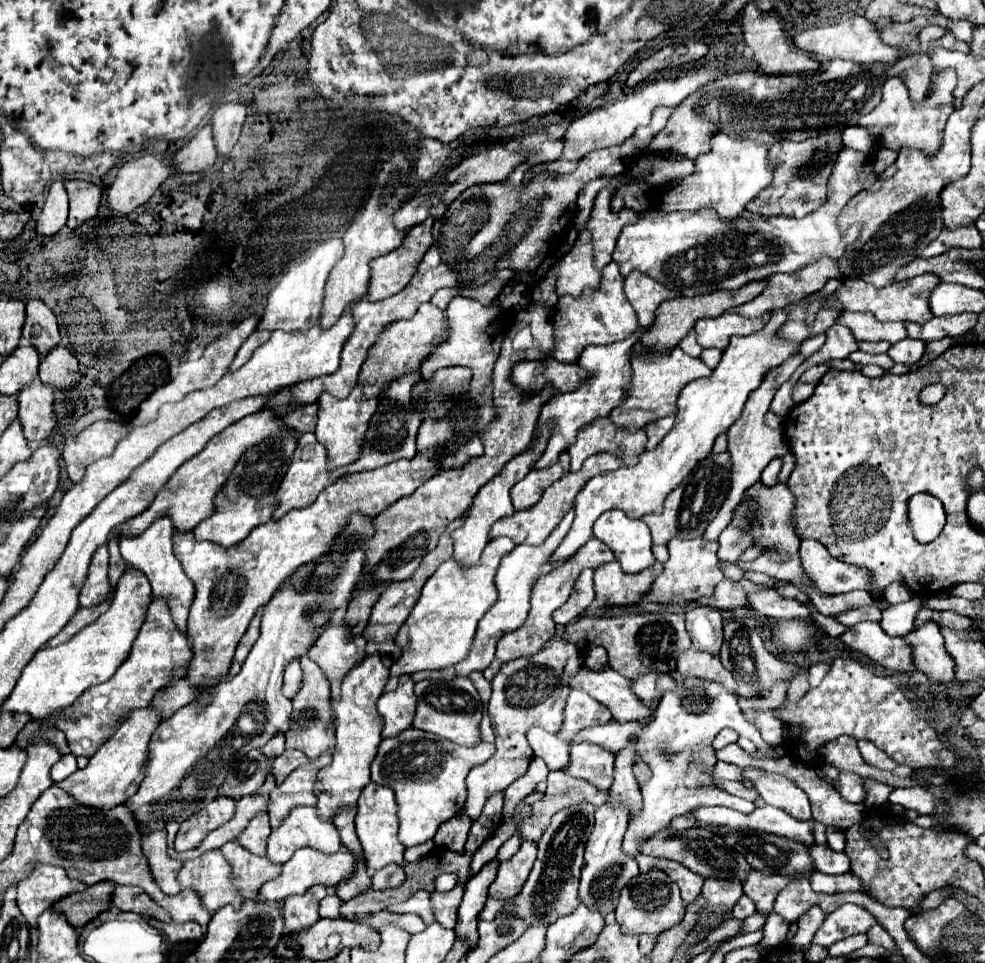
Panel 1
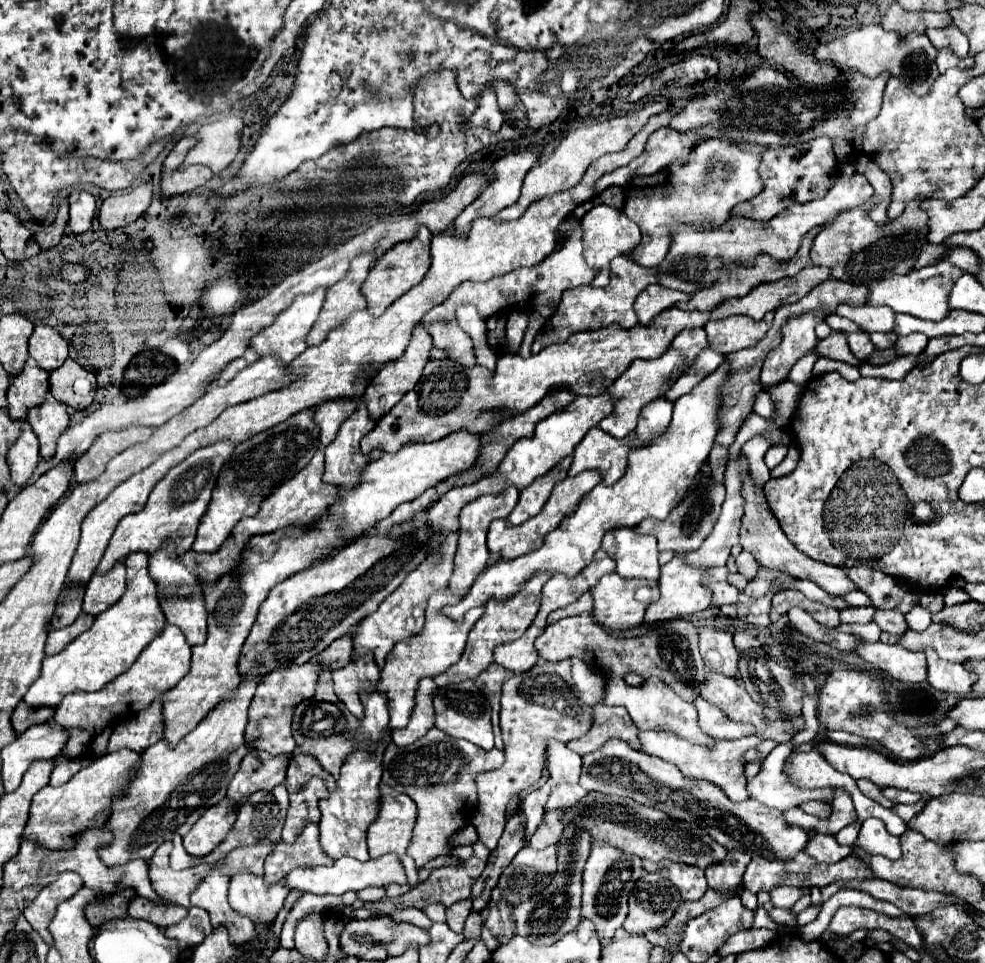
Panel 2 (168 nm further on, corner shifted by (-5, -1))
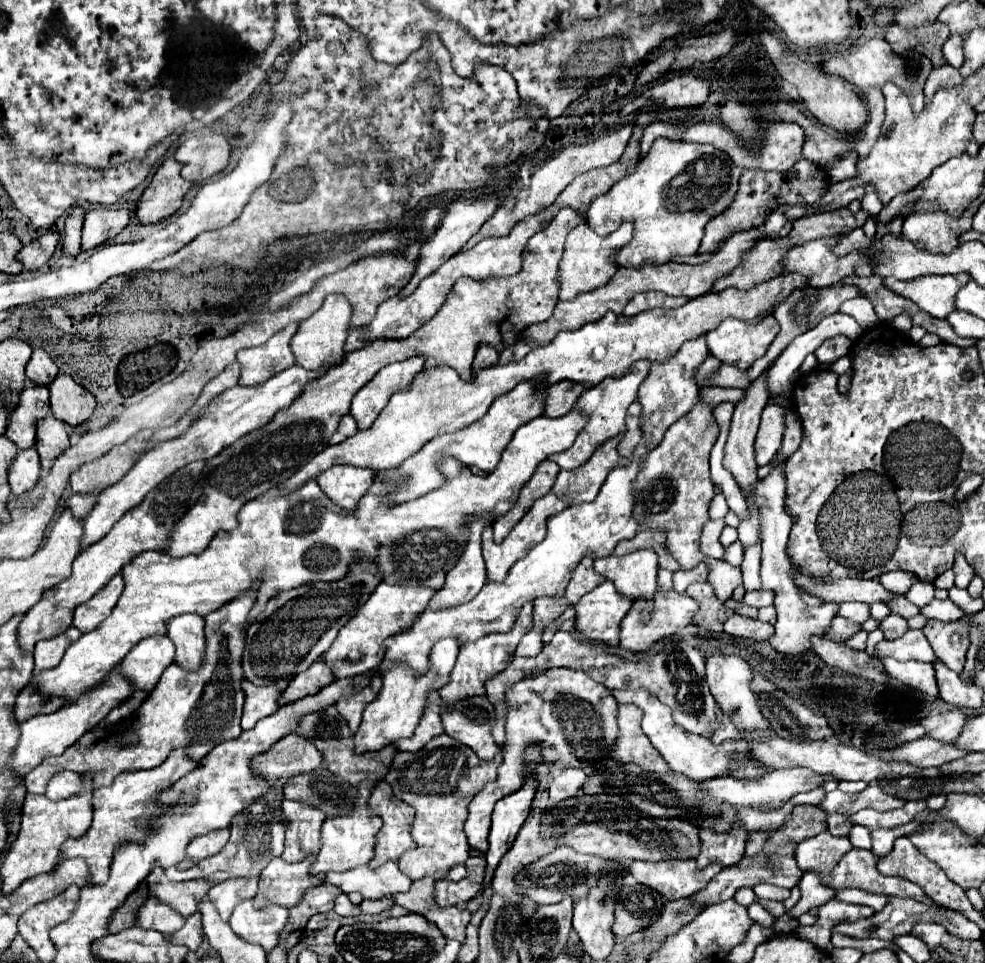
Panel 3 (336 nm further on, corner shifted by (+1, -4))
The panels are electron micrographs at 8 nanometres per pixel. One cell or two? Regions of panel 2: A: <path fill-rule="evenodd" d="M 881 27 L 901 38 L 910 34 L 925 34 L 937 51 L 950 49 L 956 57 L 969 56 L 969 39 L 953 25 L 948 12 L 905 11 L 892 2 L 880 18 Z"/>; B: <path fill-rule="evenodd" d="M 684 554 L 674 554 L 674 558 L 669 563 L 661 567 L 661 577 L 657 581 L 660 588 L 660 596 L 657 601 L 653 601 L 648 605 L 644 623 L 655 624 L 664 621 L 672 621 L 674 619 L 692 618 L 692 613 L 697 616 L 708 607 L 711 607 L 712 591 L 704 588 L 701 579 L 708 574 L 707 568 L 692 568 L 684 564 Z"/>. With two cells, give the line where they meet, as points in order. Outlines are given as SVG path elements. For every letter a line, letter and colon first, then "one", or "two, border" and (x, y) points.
A: two, border (952, 25), (931, 27), (925, 34)
B: one

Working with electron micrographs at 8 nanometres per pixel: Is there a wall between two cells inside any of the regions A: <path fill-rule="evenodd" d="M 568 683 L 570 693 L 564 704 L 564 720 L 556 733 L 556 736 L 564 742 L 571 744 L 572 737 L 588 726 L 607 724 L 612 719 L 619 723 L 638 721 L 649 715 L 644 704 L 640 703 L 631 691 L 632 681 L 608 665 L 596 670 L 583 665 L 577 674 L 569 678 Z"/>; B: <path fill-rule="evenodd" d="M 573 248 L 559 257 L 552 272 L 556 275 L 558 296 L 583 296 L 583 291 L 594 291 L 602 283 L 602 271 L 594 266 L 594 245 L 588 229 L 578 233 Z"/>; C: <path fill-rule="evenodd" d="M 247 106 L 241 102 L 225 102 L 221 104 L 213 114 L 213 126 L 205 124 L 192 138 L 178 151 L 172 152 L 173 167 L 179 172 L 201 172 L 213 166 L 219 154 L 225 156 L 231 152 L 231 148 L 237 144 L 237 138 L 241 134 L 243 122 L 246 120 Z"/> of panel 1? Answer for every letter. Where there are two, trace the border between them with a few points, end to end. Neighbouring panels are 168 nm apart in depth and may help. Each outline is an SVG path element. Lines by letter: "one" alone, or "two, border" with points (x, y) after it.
A: two, border (570, 689), (577, 688), (586, 691), (608, 709), (612, 718)
B: one
C: two, border (213, 126), (214, 145), (219, 153)

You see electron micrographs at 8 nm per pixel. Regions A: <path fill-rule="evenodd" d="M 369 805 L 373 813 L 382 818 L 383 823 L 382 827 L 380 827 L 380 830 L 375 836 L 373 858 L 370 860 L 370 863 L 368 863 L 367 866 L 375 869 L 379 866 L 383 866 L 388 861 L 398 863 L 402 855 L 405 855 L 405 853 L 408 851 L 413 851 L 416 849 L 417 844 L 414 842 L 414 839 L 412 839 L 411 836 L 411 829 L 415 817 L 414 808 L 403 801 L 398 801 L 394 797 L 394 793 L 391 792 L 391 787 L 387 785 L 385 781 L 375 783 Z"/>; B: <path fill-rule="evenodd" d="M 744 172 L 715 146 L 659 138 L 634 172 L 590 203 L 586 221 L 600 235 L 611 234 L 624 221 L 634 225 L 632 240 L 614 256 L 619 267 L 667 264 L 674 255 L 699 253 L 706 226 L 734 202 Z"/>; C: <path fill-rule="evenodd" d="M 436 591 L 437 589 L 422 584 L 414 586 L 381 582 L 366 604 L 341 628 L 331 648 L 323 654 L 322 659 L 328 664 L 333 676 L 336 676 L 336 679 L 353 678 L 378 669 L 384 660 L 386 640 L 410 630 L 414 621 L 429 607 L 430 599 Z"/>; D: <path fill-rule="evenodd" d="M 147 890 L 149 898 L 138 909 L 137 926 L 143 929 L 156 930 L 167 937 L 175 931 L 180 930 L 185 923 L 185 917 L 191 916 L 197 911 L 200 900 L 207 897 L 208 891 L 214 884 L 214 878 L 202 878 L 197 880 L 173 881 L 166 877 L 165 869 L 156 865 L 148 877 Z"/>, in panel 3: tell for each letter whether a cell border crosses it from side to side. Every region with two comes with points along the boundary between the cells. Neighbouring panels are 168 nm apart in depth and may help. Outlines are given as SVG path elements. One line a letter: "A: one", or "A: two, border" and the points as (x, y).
A: one
B: one
C: one
D: two, border (149, 896), (157, 897), (184, 917)

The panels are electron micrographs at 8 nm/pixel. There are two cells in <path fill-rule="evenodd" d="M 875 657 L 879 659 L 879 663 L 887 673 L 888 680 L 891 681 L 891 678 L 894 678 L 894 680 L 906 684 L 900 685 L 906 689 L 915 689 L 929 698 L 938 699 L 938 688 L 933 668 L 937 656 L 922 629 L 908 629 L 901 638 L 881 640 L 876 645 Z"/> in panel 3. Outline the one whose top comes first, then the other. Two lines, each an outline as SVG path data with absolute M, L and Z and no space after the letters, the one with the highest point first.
M908 629L901 638L883 639L876 645L875 657L892 657L899 661L934 663L937 656L922 629Z
M882 657L879 663L887 673L888 680L891 681L891 678L894 678L906 684L900 685L906 689L915 689L929 698L938 699L933 663L899 661L892 657Z

